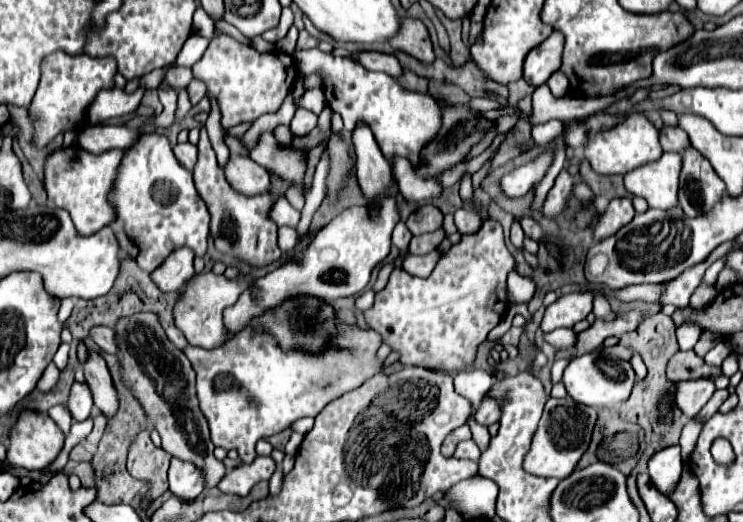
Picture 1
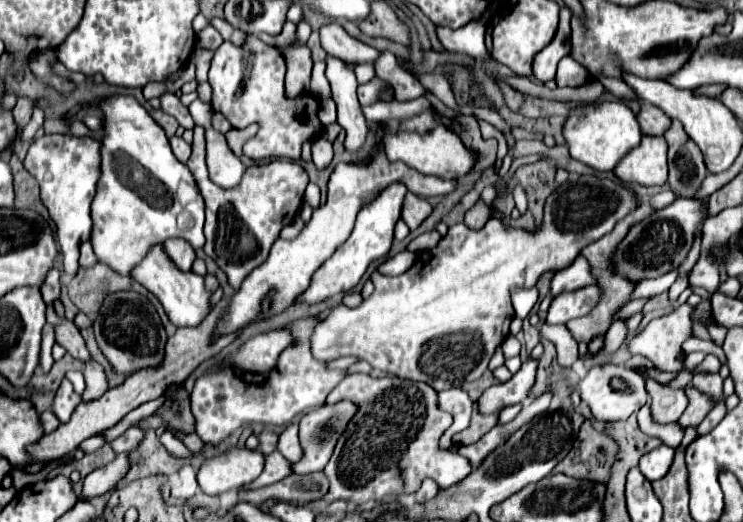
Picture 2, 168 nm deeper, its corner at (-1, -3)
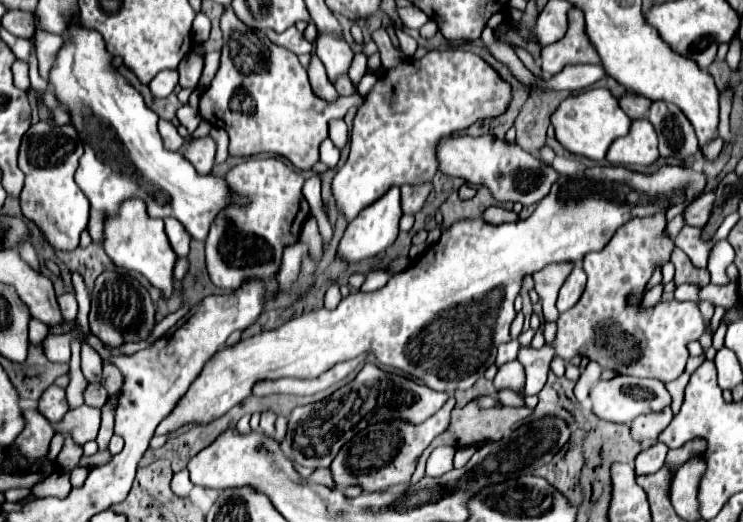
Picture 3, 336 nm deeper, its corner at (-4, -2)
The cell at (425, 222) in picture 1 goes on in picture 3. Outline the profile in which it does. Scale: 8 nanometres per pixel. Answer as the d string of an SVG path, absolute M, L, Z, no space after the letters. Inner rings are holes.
M401 186L401 210L403 210L403 214L417 214L423 208L431 190L433 190L431 186Z

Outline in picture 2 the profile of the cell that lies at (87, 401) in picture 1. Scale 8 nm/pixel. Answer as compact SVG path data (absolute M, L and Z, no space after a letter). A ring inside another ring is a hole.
M62 379L60 387L58 387L56 395L54 395L54 403L52 403L52 411L60 419L60 423L67 423L70 420L70 415L76 409L78 403L80 403L80 397L72 391L70 381Z

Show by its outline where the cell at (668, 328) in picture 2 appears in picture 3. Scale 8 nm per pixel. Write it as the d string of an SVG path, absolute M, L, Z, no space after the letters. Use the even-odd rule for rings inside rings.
M661 210L653 216L645 216L645 218L631 218L625 226L621 226L617 230L617 234L611 238L611 242L603 250L589 252L583 258L583 270L589 272L585 294L581 296L581 302L577 302L577 306L573 306L573 310L567 310L565 314L559 316L557 338L555 338L553 346L545 344L539 350L535 350L535 348L519 350L517 360L523 360L525 374L527 374L525 386L521 392L523 396L535 396L545 386L549 364L555 354L565 360L571 360L573 356L581 354L581 356L587 356L589 360L599 362L601 366L615 368L619 374L629 374L629 376L637 376L637 378L657 378L661 382L675 380L685 370L685 362L689 358L687 344L691 340L699 340L707 328L707 320L703 318L699 304L671 300L671 302L659 302L657 306L653 306L649 310L639 310L639 308L635 310L635 308L627 306L627 296L641 292L645 288L645 284L649 282L653 270L669 262L673 242L669 238L661 238L661 230L665 226L667 226L665 210Z

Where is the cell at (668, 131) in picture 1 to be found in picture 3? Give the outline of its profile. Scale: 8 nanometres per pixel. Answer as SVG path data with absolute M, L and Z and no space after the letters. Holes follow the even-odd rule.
M633 94L623 96L619 102L621 102L621 108L625 110L625 114L629 114L631 120L647 118L647 112L651 108L649 98L641 98L641 96L633 96Z

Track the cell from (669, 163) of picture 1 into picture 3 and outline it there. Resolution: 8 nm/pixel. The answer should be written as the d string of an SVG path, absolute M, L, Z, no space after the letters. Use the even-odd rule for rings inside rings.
M649 120L633 122L633 130L613 142L607 162L611 166L653 166L659 160L659 138Z

